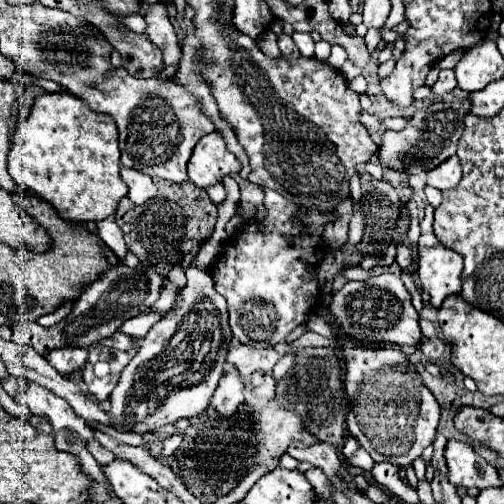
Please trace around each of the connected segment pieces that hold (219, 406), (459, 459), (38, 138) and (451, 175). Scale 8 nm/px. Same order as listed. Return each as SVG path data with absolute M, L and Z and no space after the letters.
M230 368L222 380L220 380L220 386L216 388L216 394L214 394L214 400L212 400L212 406L224 414L224 416L230 416L236 412L236 408L244 402L244 380L238 372L238 368Z
M448 440L444 450L446 466L448 466L448 480L458 488L488 488L488 486L500 486L498 470L490 466L484 458L476 456L470 444L460 440Z
M68 92L44 94L34 100L34 106L26 118L20 120L16 134L12 136L12 148L8 152L8 172L16 184L34 190L48 200L60 218L70 222L100 222L112 216L128 188L120 180L120 148L118 130L110 116L98 114L88 104Z
M450 156L440 166L430 170L426 176L426 184L434 186L438 190L450 190L450 188L458 186L460 180L462 180L462 164L460 164L458 156Z

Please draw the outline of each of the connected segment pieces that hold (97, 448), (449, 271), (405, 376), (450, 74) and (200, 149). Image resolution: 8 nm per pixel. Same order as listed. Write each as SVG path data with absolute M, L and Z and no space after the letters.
M90 440L88 450L90 450L90 454L96 458L96 462L98 462L98 464L102 464L102 466L110 464L110 462L116 458L116 456L114 456L110 450L106 450L98 440Z
M426 204L424 208L424 218L420 222L420 228L422 228L422 234L420 234L420 240L418 240L418 252L420 252L420 266L418 266L418 278L420 278L420 284L422 284L422 290L430 296L430 304L434 308L440 308L444 298L448 296L454 296L454 294L460 294L462 290L462 256L446 246L442 246L434 232L432 232L432 216L434 216L434 208L430 204Z
M344 344L346 356L346 394L352 400L346 426L374 462L390 462L408 468L426 446L434 442L440 406L424 386L416 368L400 348L362 348Z
M442 70L438 82L432 86L436 96L446 96L448 92L452 92L452 88L456 88L456 76L454 70Z
M218 132L206 134L196 144L192 158L188 162L188 178L202 190L220 184L226 176L238 172L240 172L240 162L232 152L228 152Z

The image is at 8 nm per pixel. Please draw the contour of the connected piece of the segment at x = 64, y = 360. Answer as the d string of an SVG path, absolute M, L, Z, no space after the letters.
M62 348L58 352L50 352L50 356L46 356L46 360L62 376L70 376L72 372L80 370L86 364L86 356L88 356L88 350L82 350L82 348L66 350L66 348Z

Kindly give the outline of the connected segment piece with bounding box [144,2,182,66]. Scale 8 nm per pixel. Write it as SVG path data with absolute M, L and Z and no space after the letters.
M160 2L150 4L144 20L146 20L146 34L148 34L148 38L164 54L164 64L166 66L178 66L178 62L182 58L182 52L180 52L178 36L174 32L174 26L170 22L166 6L160 4Z

